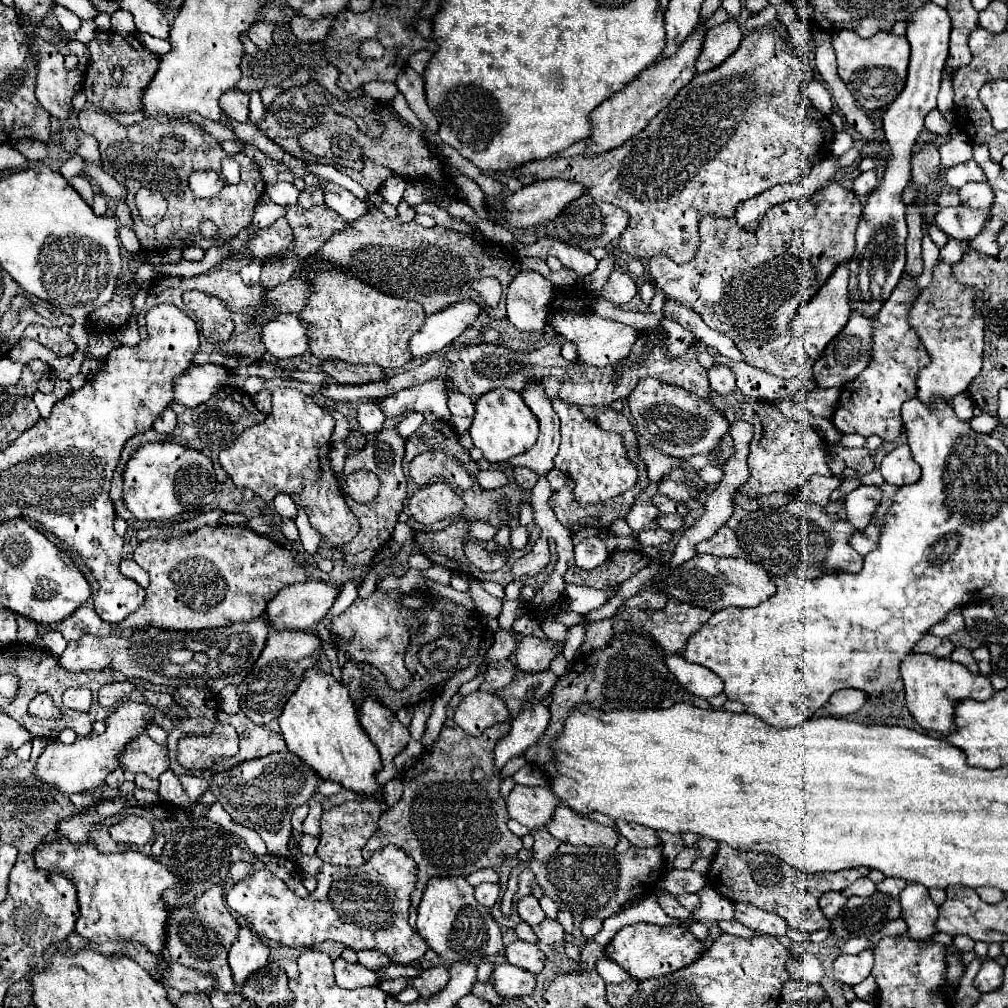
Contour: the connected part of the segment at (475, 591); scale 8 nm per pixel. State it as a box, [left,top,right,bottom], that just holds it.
[467,577,501,615]

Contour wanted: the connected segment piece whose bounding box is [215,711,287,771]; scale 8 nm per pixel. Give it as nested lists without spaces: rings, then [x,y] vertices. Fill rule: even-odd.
[[[219,711],[217,719],[221,723],[233,725],[237,735],[239,735],[239,753],[235,757],[229,757],[227,763],[217,761],[217,765],[215,765],[217,771],[231,769],[231,767],[235,767],[235,763],[241,763],[243,759],[253,759],[253,757],[267,755],[267,753],[273,753],[273,751],[287,751],[287,743],[285,743],[281,733],[275,733],[265,725],[255,725],[241,711],[235,713],[235,715],[227,715],[227,713]]]

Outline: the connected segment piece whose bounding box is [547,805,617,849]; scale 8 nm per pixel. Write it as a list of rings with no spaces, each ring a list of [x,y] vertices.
[[[565,805],[555,807],[555,813],[547,823],[547,829],[553,837],[571,845],[601,845],[613,849],[617,843],[617,833],[611,827],[581,817]]]

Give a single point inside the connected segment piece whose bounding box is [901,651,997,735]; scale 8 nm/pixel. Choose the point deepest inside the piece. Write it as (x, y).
(933, 685)

